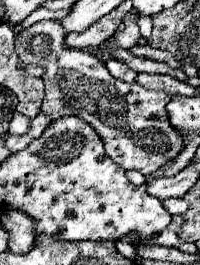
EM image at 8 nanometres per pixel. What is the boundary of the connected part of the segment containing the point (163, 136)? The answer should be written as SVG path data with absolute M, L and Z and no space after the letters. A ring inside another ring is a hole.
M57 19L38 22L16 34L16 54L24 65L44 68L46 96L42 112L52 120L78 116L88 122L106 146L106 154L124 170L138 170L144 176L154 174L162 164L176 158L184 148L184 138L168 126L166 104L172 94L146 90L140 84L116 80L102 60L94 54L72 50L64 45L64 28Z

